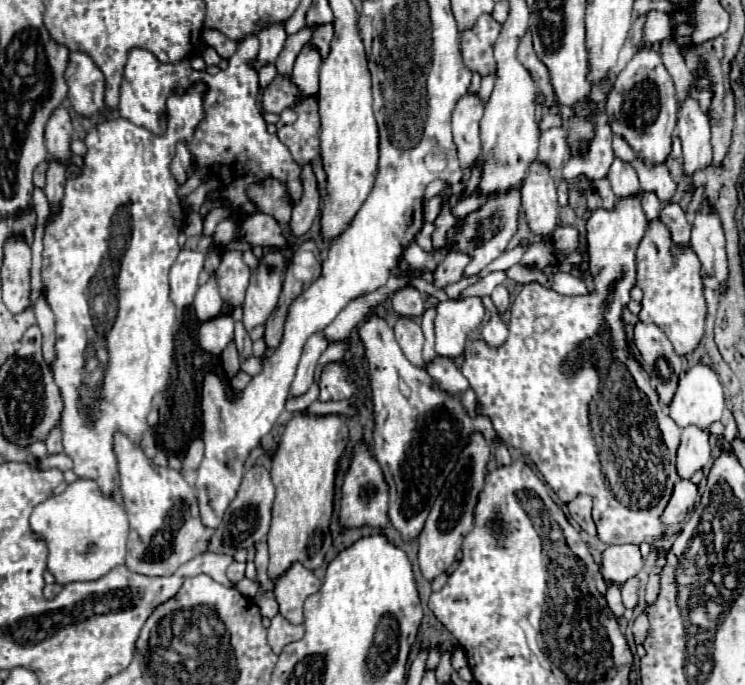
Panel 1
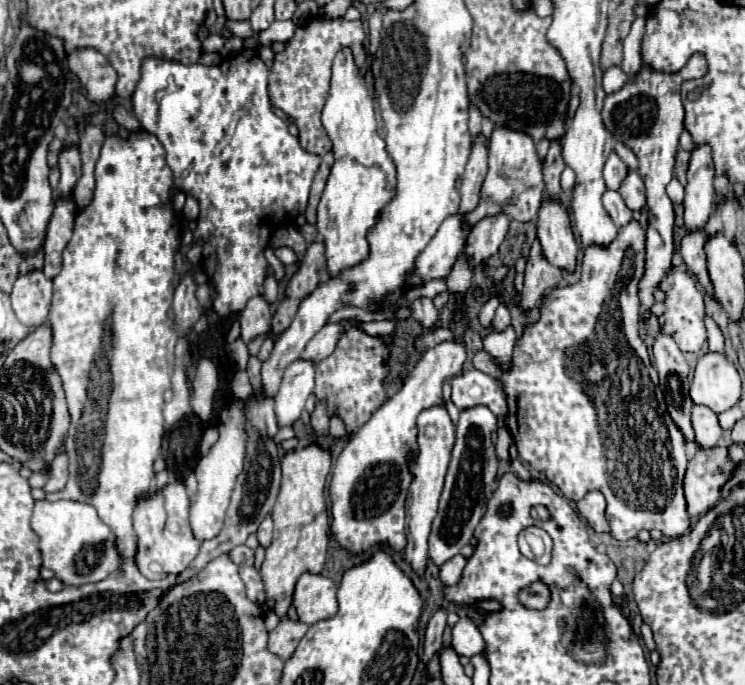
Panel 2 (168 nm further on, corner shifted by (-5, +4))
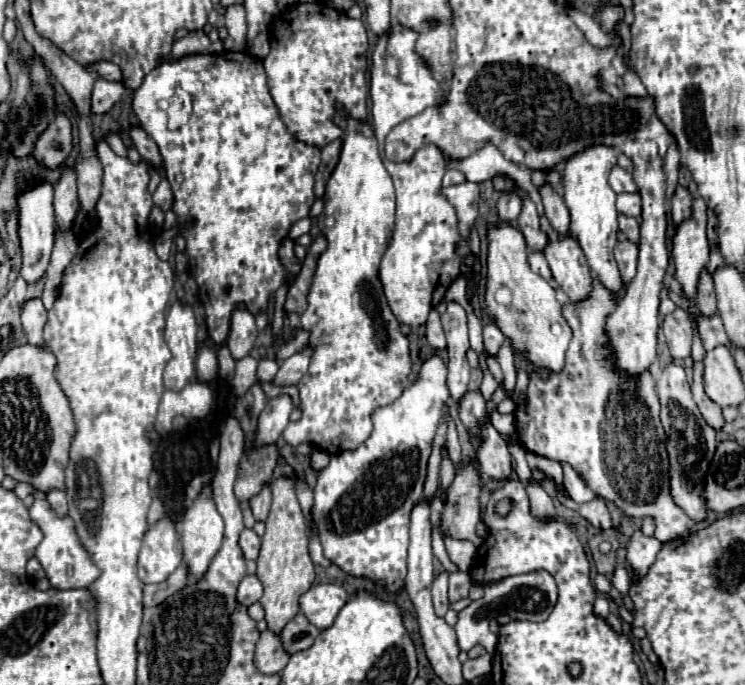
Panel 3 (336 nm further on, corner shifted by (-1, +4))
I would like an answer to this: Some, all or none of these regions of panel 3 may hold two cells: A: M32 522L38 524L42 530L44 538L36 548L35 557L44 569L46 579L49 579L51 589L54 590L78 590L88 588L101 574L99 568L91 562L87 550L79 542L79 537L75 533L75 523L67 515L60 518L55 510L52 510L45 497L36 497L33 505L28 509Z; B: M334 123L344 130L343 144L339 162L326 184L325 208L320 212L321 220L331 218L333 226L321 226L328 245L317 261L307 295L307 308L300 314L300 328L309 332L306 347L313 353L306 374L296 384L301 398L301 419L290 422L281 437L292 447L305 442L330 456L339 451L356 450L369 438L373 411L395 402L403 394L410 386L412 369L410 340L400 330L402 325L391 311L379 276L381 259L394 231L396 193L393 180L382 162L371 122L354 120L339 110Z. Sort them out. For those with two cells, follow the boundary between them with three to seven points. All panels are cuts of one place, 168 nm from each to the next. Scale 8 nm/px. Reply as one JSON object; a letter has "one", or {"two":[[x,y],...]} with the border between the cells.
{"A":"one","B":"one"}

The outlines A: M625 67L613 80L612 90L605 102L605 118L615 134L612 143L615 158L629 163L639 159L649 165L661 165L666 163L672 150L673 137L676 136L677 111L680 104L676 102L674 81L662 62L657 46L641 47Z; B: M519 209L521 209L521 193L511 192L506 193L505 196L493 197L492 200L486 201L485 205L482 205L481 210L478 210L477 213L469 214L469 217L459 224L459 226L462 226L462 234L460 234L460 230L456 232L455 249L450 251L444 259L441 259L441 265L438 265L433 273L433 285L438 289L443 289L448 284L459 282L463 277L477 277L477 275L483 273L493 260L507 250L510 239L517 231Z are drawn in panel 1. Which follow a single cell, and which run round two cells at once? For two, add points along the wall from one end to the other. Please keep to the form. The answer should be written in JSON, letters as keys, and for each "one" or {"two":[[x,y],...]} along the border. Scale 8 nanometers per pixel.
{"A":{"two":[[614,135],[620,136],[637,158]]},"B":{"two":[[454,250],[464,250],[472,256],[472,259],[464,268],[465,276]]}}

